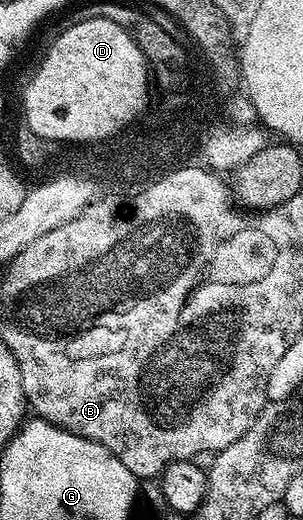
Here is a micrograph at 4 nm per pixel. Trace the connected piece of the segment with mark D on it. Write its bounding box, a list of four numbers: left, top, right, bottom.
[23,23,144,145]

